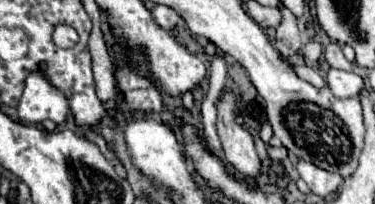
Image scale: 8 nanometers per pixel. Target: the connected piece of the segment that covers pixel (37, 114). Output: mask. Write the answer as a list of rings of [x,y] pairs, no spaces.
[[[35,71],[25,81],[17,113],[23,123],[41,123],[51,119],[59,125],[69,113],[69,101],[59,89],[53,89],[53,85],[49,85],[39,71]]]

